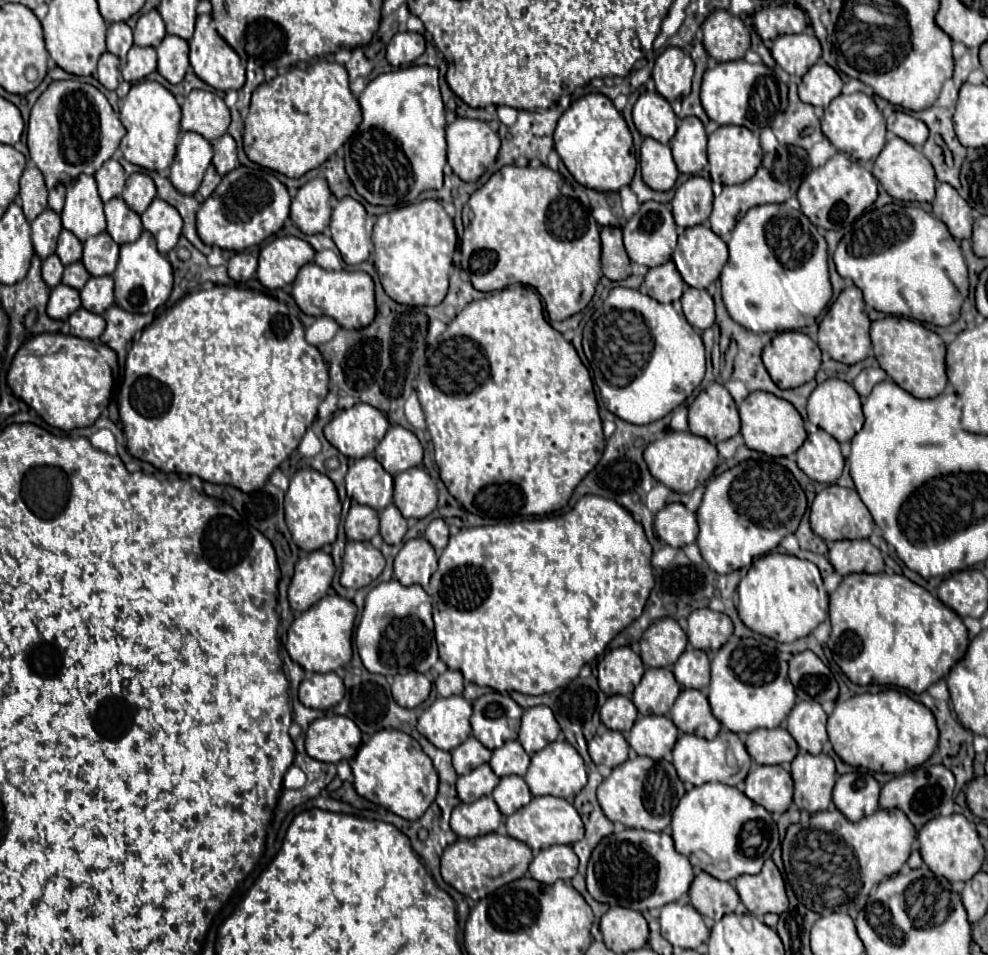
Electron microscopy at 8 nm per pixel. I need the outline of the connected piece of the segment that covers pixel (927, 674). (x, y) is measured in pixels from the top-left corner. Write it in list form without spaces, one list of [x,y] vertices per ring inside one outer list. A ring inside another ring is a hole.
[[[853,573],[843,577],[839,587],[829,595],[829,617],[833,631],[827,645],[833,651],[833,659],[845,671],[845,675],[859,685],[879,683],[923,693],[927,691],[929,683],[935,683],[949,673],[949,669],[965,655],[969,645],[961,617],[927,589],[909,581],[905,575]]]

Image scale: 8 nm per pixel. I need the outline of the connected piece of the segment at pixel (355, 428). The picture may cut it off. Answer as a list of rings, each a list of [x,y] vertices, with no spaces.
[[[357,403],[339,411],[325,427],[327,441],[345,457],[361,459],[381,443],[389,427],[387,417],[371,405]]]

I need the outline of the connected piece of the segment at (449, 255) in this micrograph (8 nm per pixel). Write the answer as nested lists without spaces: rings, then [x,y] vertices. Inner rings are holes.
[[[425,199],[383,213],[373,227],[373,263],[385,293],[403,305],[439,305],[447,295],[457,233],[441,201]]]

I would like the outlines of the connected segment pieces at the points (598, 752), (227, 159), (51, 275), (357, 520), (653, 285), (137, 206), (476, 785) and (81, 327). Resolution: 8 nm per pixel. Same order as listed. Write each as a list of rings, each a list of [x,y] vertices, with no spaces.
[[[607,729],[603,735],[595,735],[589,741],[589,755],[593,763],[601,763],[607,767],[617,767],[627,761],[629,753],[629,743],[619,731]]]
[[[225,133],[217,141],[213,141],[213,151],[215,151],[213,165],[221,175],[227,175],[229,171],[233,171],[237,167],[237,147],[229,133]]]
[[[53,253],[49,255],[45,261],[43,261],[43,281],[49,285],[49,287],[55,287],[61,283],[61,275],[63,275],[63,263],[61,259]]]
[[[351,503],[351,509],[345,519],[345,533],[347,539],[353,541],[369,541],[373,535],[379,533],[379,517],[375,509],[367,505]]]
[[[673,261],[653,267],[647,271],[645,281],[641,285],[641,289],[657,299],[659,303],[673,303],[681,297],[685,283],[681,281],[681,275],[677,273],[677,267],[673,265]]]
[[[131,173],[127,177],[127,183],[125,183],[121,197],[127,201],[127,205],[133,211],[143,213],[149,207],[149,203],[157,197],[155,183],[147,173]]]
[[[483,763],[471,773],[461,775],[457,779],[457,793],[463,803],[473,803],[483,795],[491,795],[497,783],[499,783],[499,777],[493,773],[493,769],[487,763]]]
[[[81,307],[69,315],[69,325],[71,325],[71,335],[89,339],[89,341],[99,341],[99,335],[105,329],[105,319]]]

